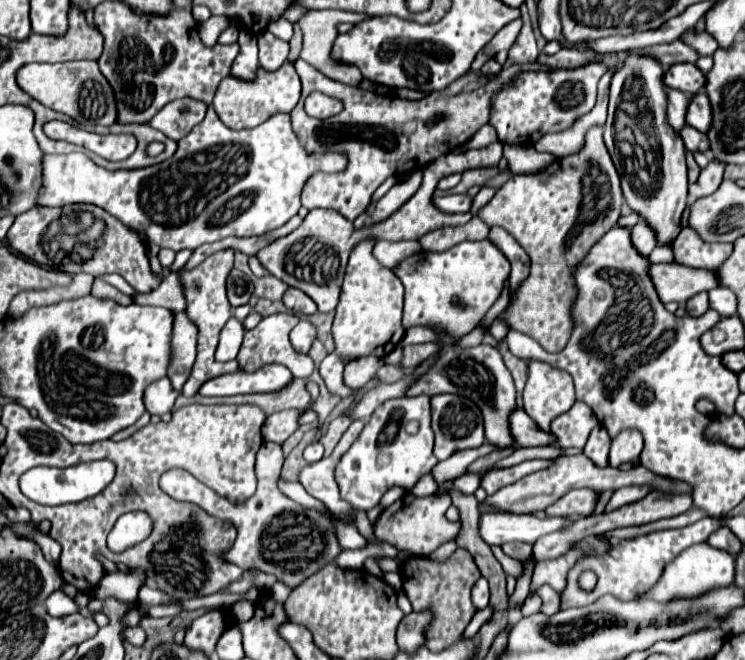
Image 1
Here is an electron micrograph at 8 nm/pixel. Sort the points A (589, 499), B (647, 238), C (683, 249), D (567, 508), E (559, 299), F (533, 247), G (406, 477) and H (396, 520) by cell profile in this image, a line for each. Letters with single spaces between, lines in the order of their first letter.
A D
B
C
E F
G
H

